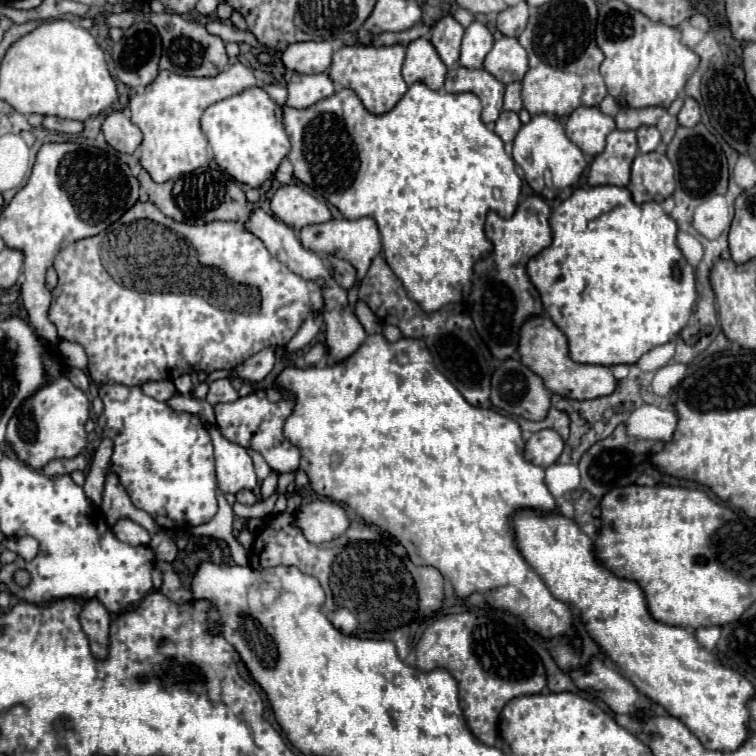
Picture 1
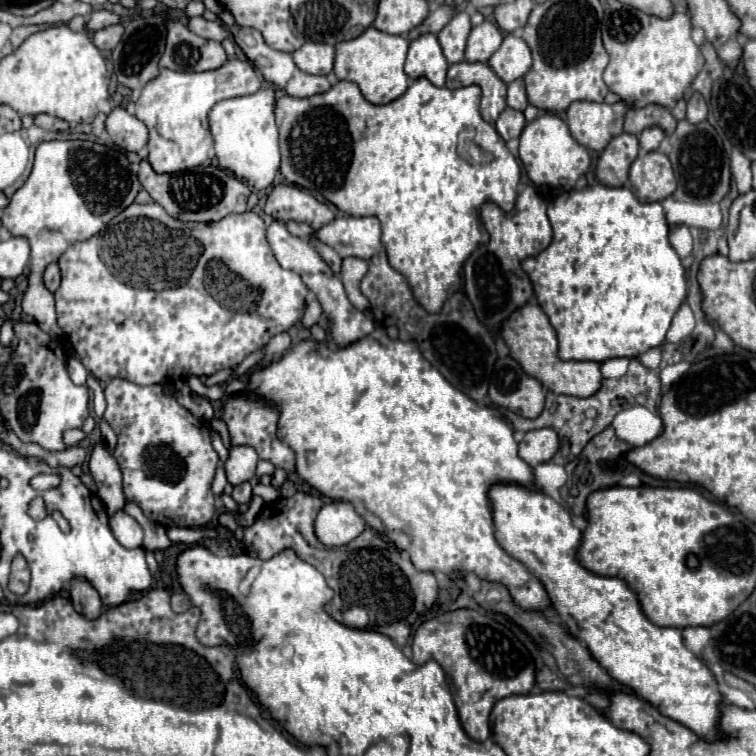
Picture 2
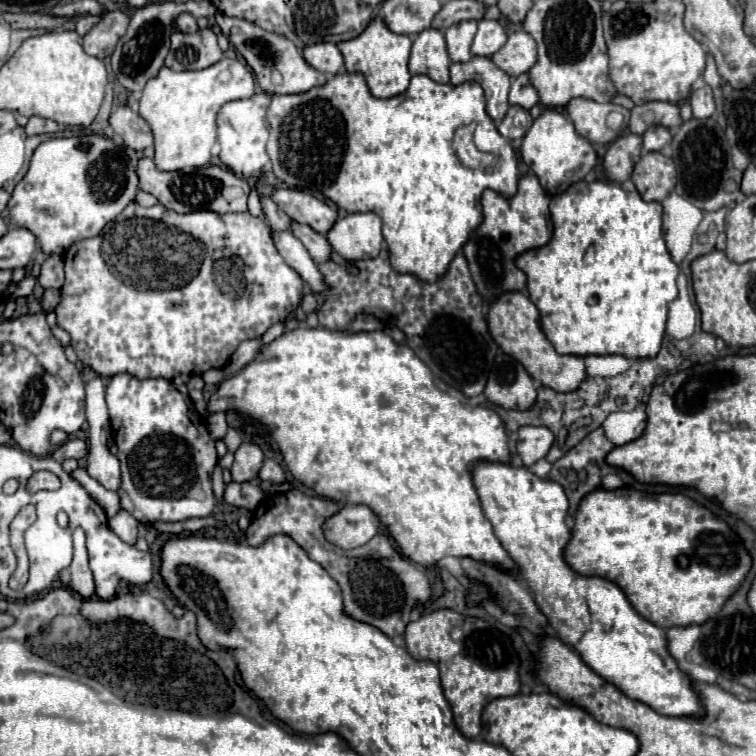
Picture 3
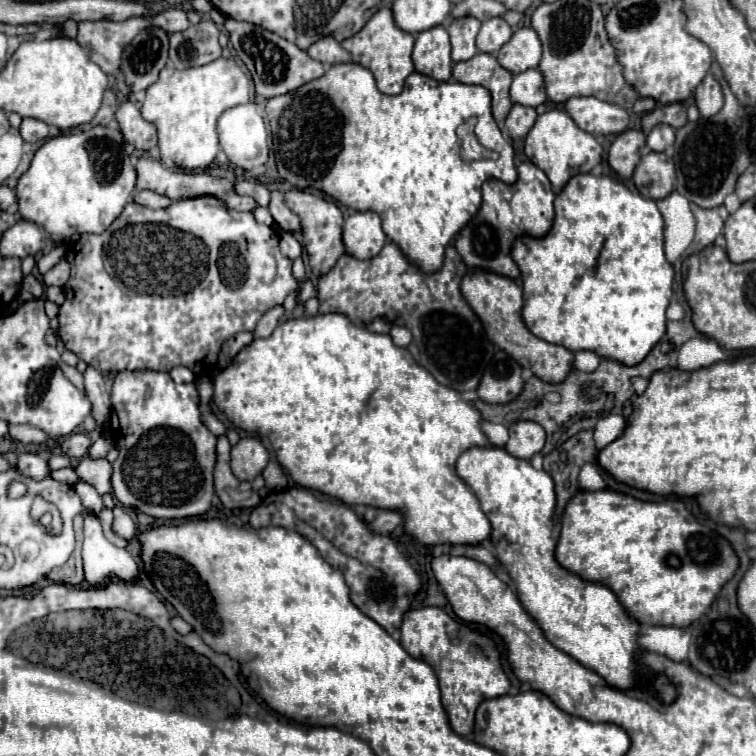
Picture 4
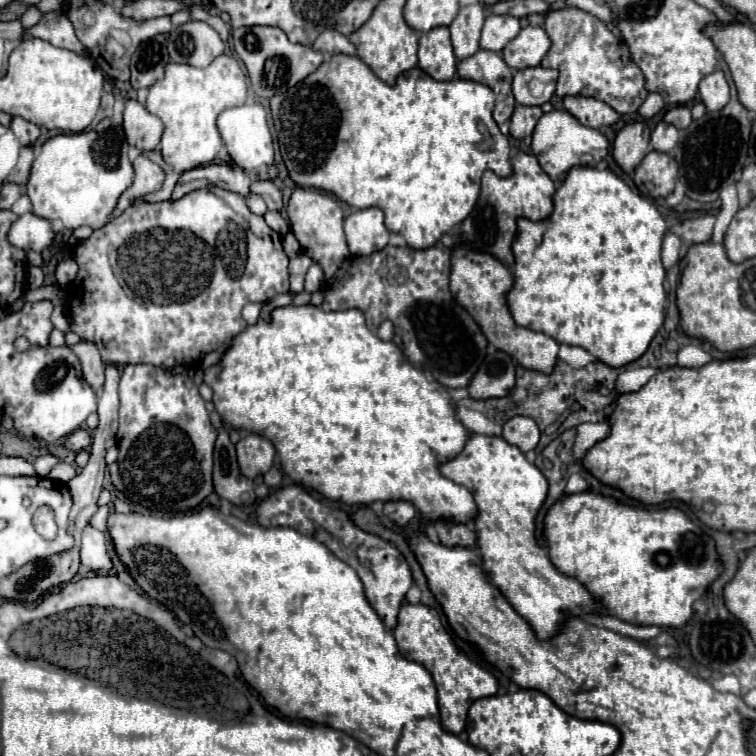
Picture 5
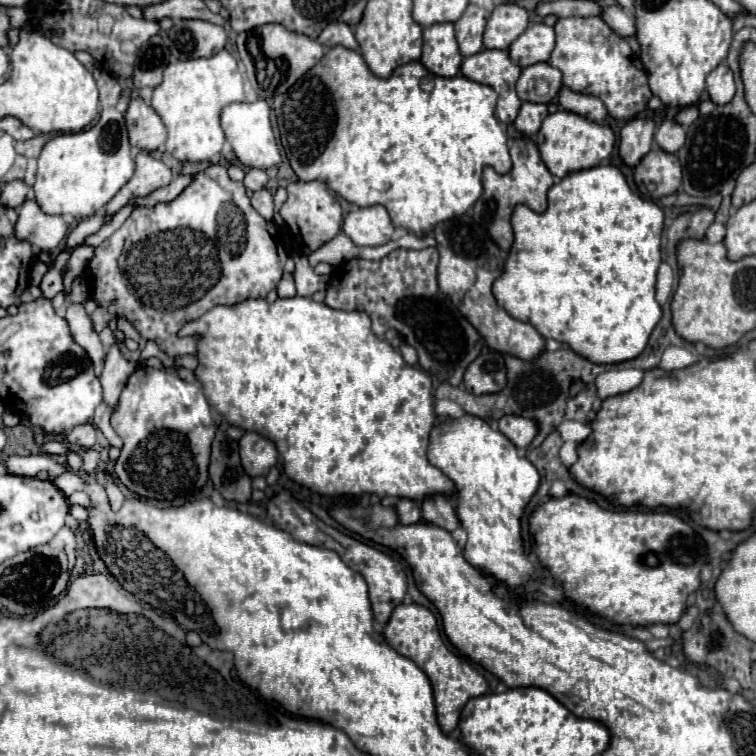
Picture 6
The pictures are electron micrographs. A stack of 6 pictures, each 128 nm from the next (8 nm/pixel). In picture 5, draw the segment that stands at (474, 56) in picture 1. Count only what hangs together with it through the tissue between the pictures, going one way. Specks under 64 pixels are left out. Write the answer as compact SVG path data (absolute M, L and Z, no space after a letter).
M490 14L490 16L486 16L486 22L482 28L480 48L500 52L518 32L520 32L520 20L518 18Z

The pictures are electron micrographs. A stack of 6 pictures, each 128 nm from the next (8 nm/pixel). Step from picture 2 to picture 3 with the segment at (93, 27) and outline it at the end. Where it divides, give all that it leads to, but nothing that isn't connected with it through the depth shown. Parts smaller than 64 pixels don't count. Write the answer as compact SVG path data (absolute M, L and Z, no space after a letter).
M80 16L76 20L76 32L80 32L80 36L86 36L90 32L90 28L94 24L98 24L102 20L102 16Z

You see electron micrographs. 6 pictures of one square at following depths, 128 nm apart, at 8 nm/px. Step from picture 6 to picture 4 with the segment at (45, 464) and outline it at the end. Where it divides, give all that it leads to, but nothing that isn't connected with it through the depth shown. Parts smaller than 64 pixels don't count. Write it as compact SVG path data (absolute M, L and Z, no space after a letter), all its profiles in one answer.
M82 458L80 466L76 468L78 476L92 484L98 494L108 494L112 492L112 484L110 484L110 478L112 478L112 464L106 460L106 458L98 458L98 460L92 460L92 458Z

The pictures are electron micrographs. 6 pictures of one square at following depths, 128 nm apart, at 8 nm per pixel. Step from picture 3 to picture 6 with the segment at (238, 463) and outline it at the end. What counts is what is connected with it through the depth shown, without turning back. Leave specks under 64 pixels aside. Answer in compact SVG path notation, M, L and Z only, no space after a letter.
M246 432L240 438L240 458L242 468L248 472L248 476L266 476L268 470L276 464L278 460L278 452L276 452L276 446L256 434L256 432Z

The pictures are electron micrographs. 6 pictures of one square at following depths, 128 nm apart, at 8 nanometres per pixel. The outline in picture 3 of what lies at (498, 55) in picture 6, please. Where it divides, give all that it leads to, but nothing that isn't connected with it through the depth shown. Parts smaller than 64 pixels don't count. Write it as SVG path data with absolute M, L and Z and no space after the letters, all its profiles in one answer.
M474 56L468 62L450 66L450 82L454 86L468 80L474 80L482 86L486 96L486 112L498 124L510 106L508 104L510 76L500 68L496 68L490 58Z

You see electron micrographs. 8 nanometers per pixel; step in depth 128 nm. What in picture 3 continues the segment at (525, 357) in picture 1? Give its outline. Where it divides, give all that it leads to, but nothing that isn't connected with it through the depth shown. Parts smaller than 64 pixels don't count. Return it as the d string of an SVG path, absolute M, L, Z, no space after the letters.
M508 292L508 296L500 296L500 300L496 300L496 304L490 306L488 328L492 338L498 342L498 346L508 356L524 364L526 372L542 386L548 386L556 392L574 392L584 382L586 378L584 358L556 354L552 342L546 338L542 330L538 308L530 302L530 298L524 292Z

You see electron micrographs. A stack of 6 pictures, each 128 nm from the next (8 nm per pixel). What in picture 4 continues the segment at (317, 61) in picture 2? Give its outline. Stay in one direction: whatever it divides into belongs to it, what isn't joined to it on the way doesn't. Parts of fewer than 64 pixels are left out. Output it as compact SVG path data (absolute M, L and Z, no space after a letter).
M326 36L326 38L320 38L316 44L312 44L308 50L308 56L322 62L322 64L328 64L328 66L334 66L334 64L344 64L344 62L350 62L350 54L332 38L332 36Z

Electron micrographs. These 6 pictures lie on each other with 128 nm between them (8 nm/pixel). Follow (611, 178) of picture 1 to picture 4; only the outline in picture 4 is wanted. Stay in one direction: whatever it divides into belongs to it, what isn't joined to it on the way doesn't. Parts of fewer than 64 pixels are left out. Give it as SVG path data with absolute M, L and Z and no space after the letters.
M626 130L618 134L608 152L608 164L620 178L632 178L638 164L638 150L646 146L646 136L642 130Z

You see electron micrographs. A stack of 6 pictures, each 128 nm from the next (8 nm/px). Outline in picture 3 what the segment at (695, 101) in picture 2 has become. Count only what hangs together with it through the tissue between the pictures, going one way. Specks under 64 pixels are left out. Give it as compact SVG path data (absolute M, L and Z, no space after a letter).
M702 86L702 88L698 88L698 90L692 90L690 106L692 106L692 114L694 114L696 120L710 118L710 116L714 114L714 110L716 110L710 86Z

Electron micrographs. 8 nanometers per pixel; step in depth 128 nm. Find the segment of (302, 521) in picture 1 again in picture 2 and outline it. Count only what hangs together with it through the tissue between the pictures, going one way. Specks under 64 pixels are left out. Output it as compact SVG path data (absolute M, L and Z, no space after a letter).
M326 502L314 520L316 538L324 546L348 544L348 540L354 540L364 528L364 518L356 514L350 502Z

